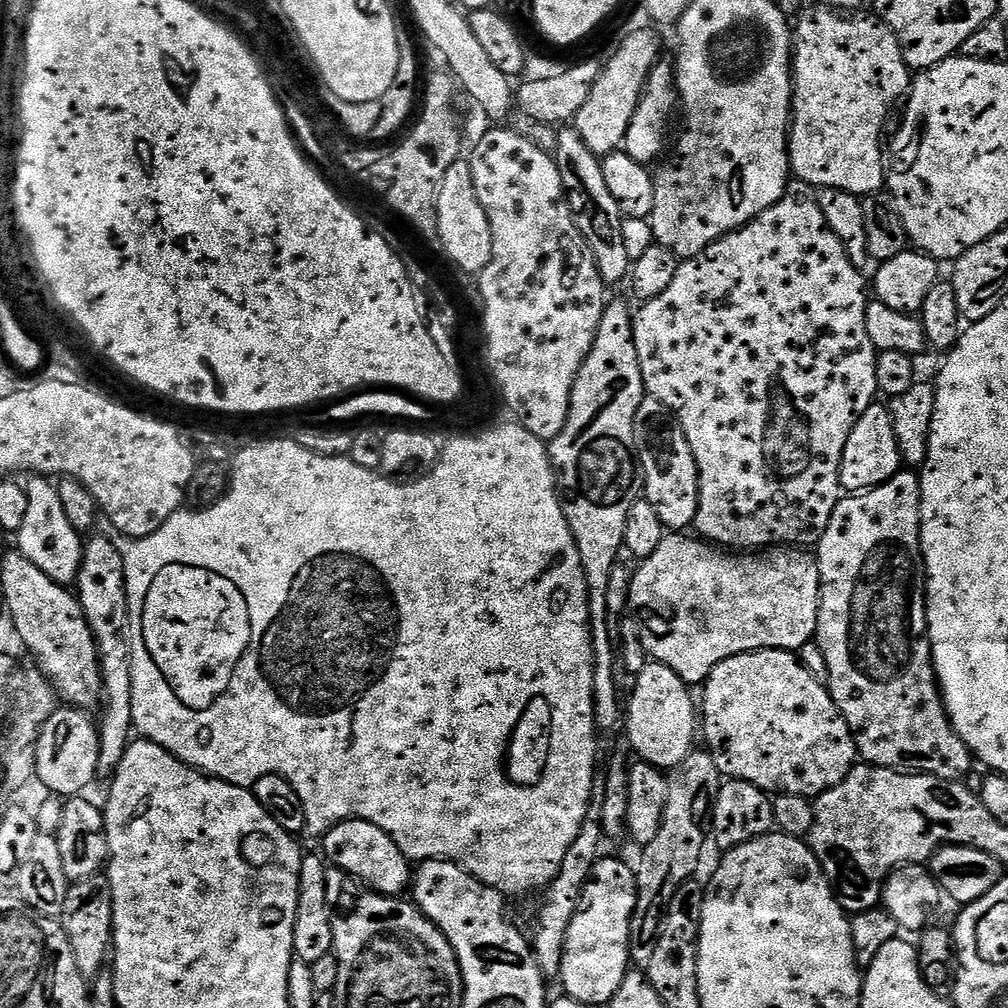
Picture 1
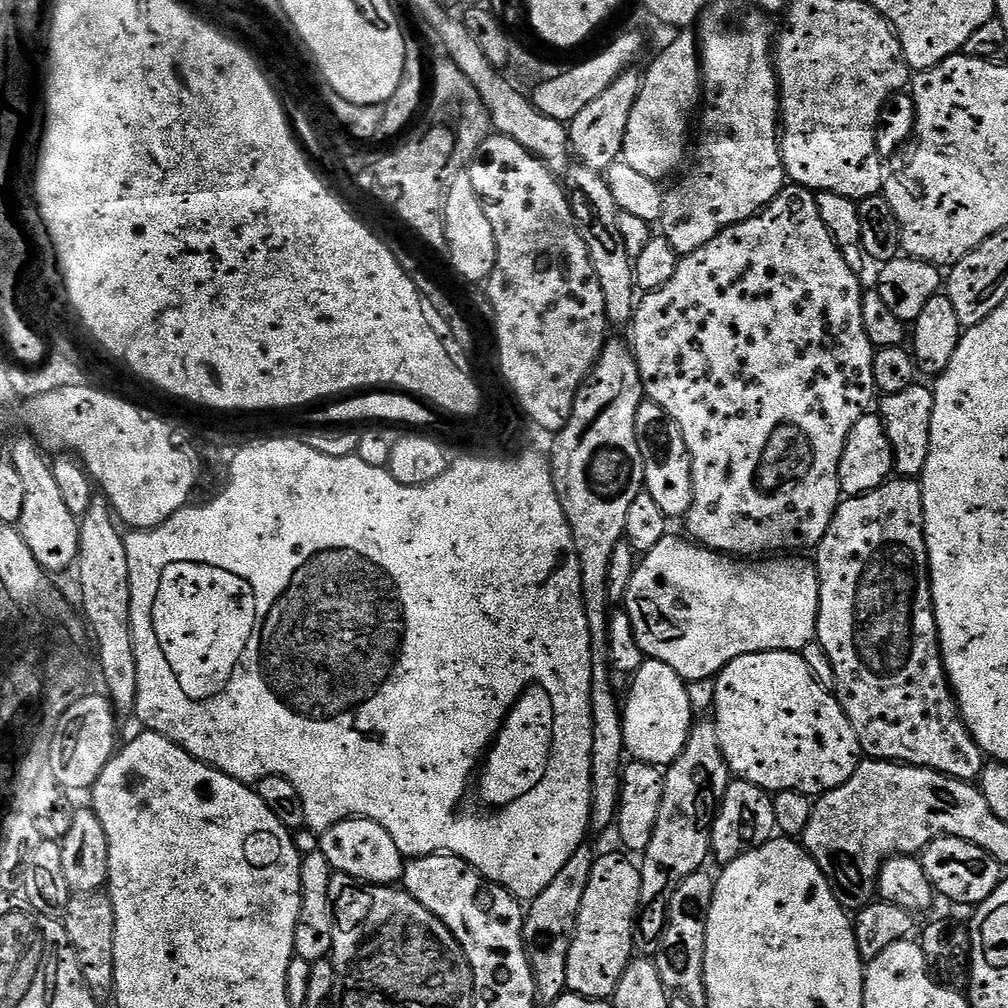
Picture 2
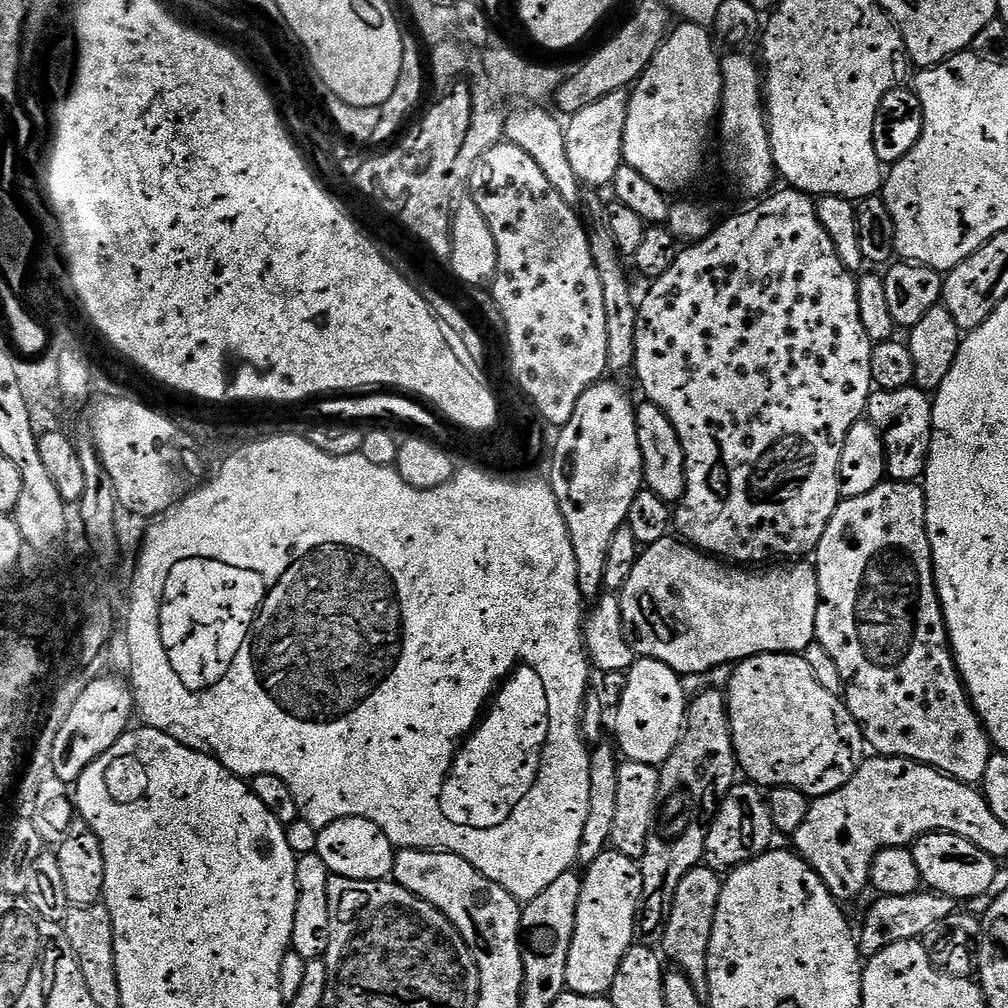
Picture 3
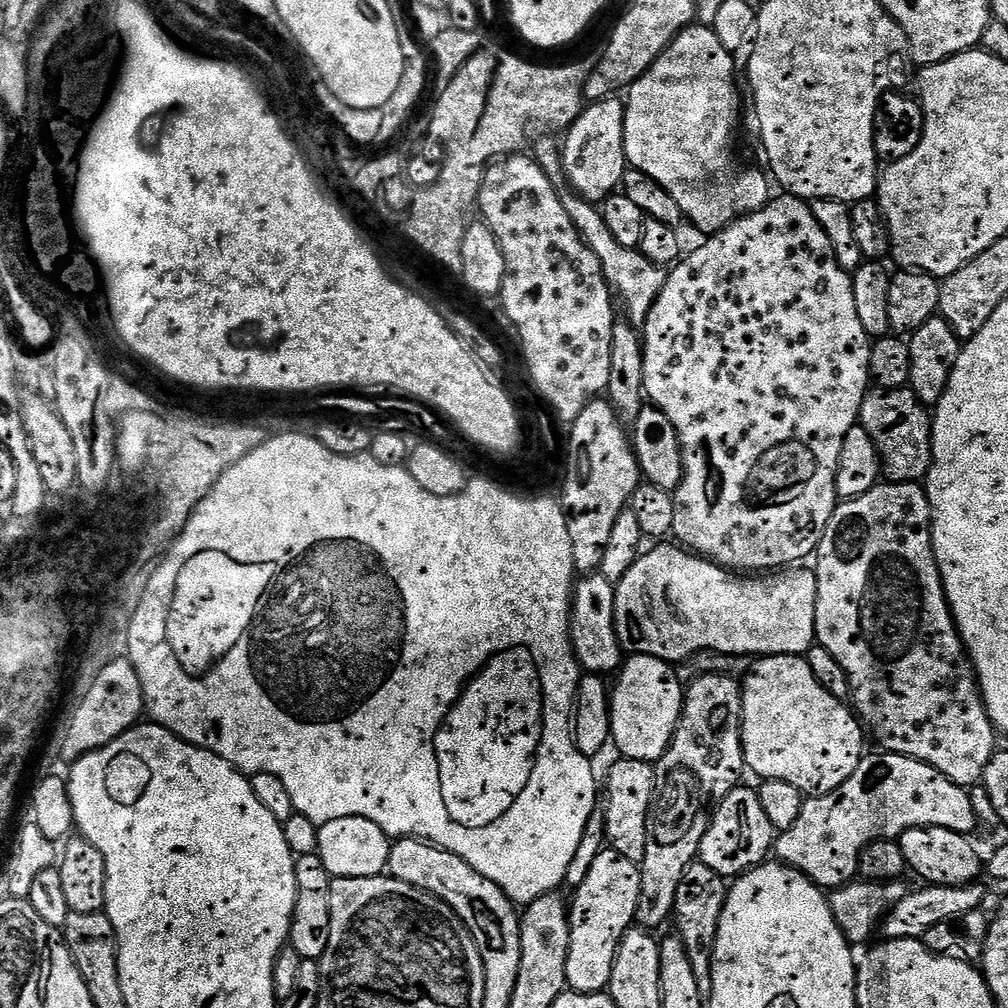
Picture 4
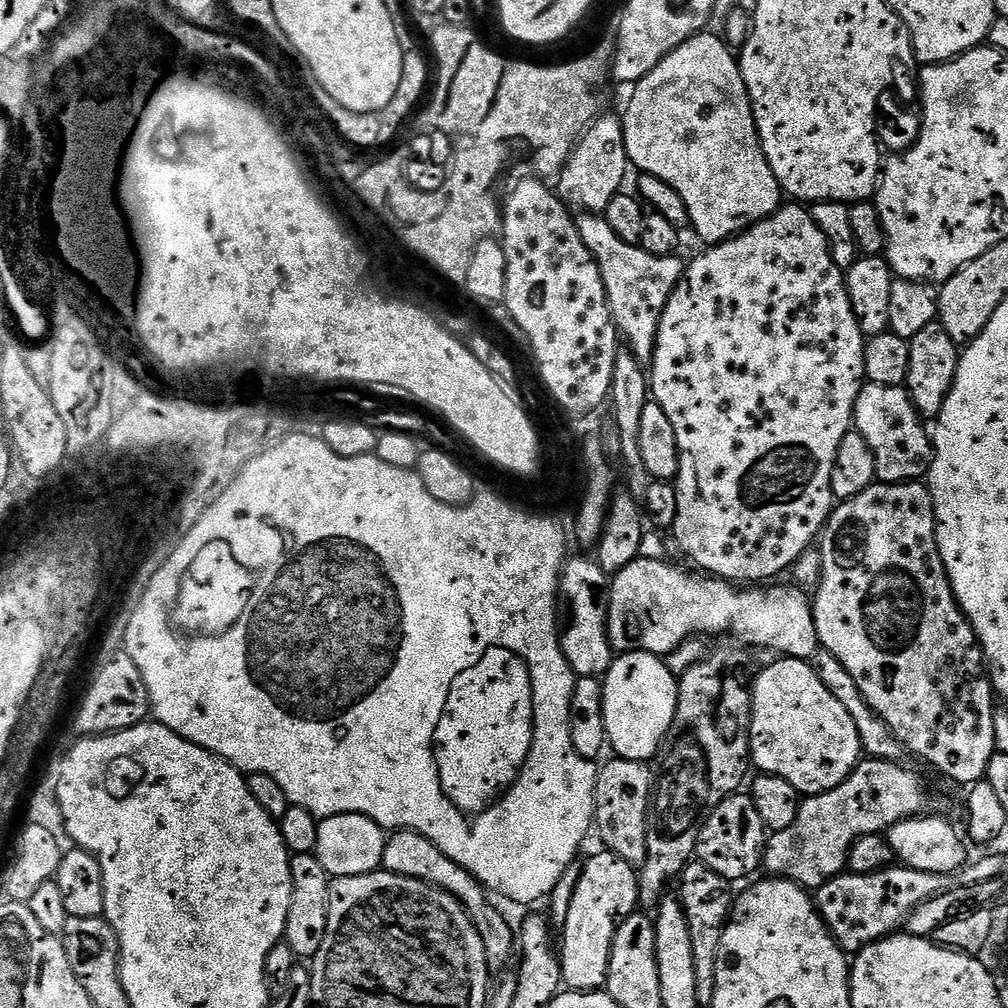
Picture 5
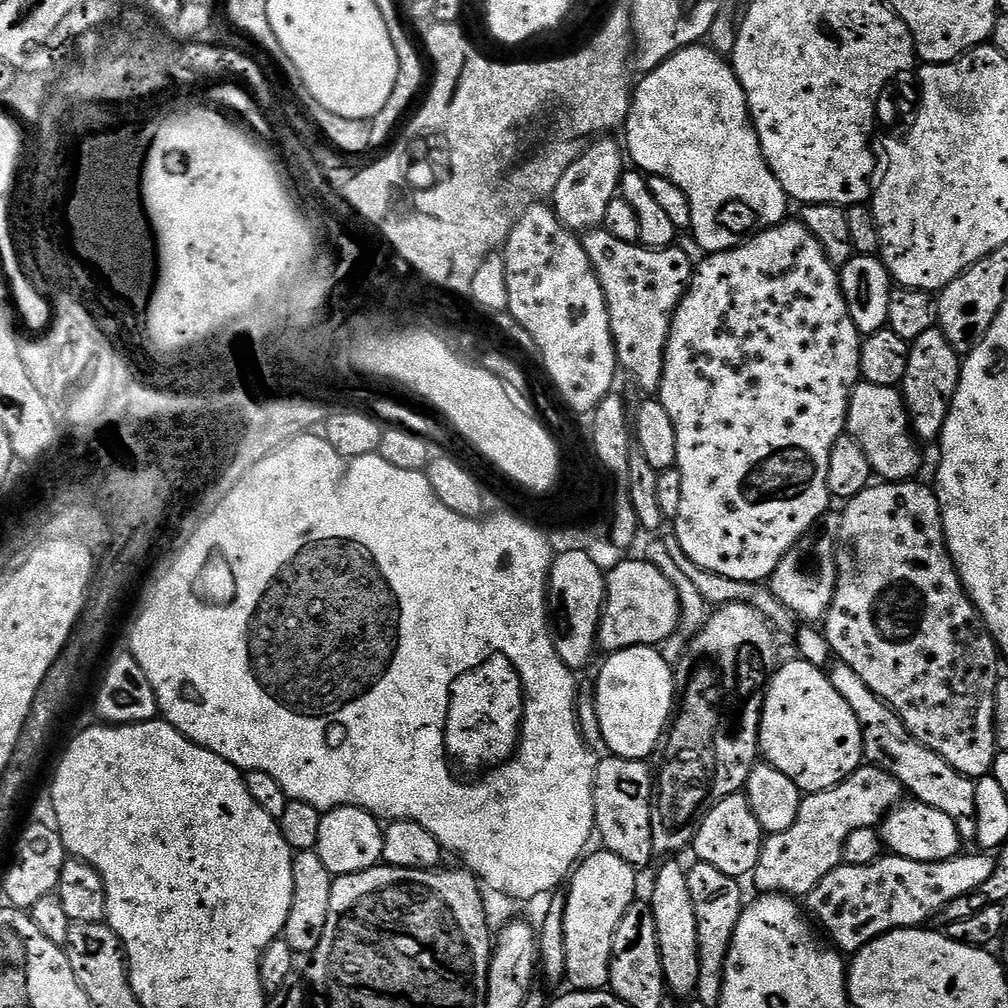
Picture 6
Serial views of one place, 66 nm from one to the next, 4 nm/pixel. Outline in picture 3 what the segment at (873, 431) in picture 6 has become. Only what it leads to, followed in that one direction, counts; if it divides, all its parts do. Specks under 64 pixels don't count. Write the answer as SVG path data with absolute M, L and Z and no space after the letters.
M915 386L902 390L876 390L868 399L867 419L882 434L886 454L886 476L889 481L911 484L919 481L931 457L933 397Z

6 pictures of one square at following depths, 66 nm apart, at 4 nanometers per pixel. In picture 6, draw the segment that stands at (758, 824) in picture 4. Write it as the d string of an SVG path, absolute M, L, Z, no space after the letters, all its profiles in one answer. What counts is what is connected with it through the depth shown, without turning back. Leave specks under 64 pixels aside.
M743 794L722 798L704 815L703 822L698 826L696 837L691 842L691 851L696 851L695 859L702 864L714 866L714 870L722 870L722 874L733 878L741 878L755 873L756 863L760 857L760 847L766 839L760 830L758 818L748 805L748 798Z

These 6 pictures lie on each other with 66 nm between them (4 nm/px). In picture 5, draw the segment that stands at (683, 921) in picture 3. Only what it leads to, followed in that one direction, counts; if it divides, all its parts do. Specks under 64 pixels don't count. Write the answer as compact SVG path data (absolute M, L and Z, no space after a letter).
M689 862L678 877L680 893L678 899L690 926L690 946L694 946L694 974L698 977L698 1002L701 1006L711 1005L714 998L718 946L722 942L724 927L732 915L734 903L733 885L726 878L714 874L706 865Z

